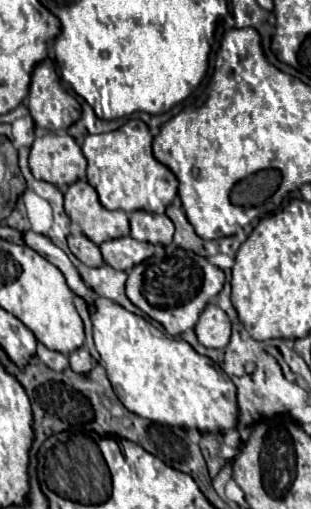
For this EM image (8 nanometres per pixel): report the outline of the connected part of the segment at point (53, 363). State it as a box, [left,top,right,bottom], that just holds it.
[37,342,69,370]

